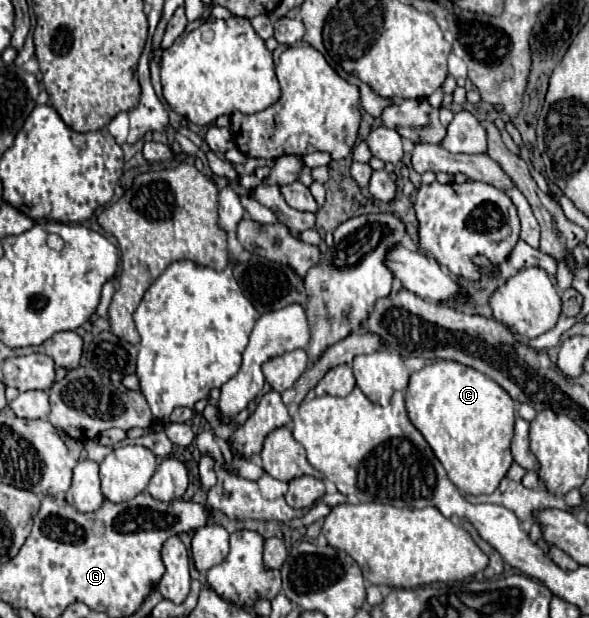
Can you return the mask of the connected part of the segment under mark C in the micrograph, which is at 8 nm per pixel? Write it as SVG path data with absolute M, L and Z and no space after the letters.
M434 361L410 375L410 385L406 389L406 409L412 425L424 435L434 455L444 465L448 479L460 489L462 495L482 495L496 491L512 465L510 441L514 431L514 401L496 381L460 363Z

